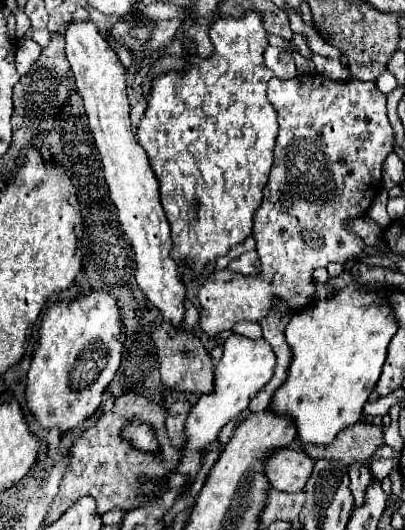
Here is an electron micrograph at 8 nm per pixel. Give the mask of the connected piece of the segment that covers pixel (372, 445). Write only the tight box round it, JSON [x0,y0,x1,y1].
[300,422,384,464]

